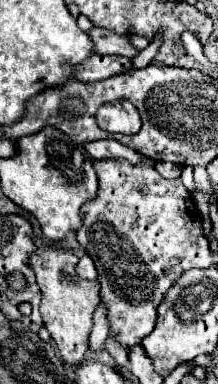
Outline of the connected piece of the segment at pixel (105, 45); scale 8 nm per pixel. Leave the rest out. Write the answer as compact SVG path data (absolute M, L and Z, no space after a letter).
M92 28L90 38L94 40L98 54L118 54L126 58L134 58L140 54L140 50L132 46L128 36L118 36L116 32L106 28Z

